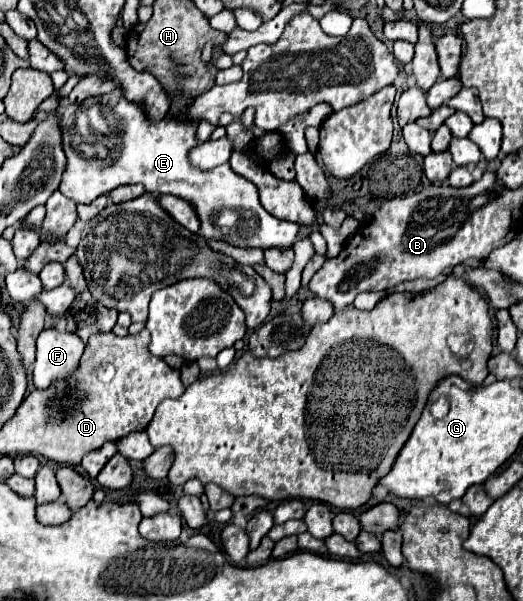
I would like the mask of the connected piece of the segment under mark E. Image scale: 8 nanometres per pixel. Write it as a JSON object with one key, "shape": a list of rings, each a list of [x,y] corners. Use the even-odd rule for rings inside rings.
{"shape":[[[113,90],[109,94],[89,98],[81,106],[75,108],[91,108],[99,106],[103,114],[109,118],[109,128],[111,132],[107,134],[95,134],[97,138],[89,142],[75,142],[73,144],[73,134],[67,134],[67,126],[71,126],[71,106],[69,108],[59,108],[57,114],[61,118],[61,132],[63,132],[63,150],[67,156],[67,166],[63,172],[63,180],[59,190],[75,200],[77,204],[83,202],[93,202],[97,196],[107,194],[123,184],[143,184],[147,192],[155,194],[173,194],[183,200],[189,200],[195,204],[201,220],[201,236],[209,240],[225,240],[233,246],[239,248],[291,248],[293,242],[299,236],[301,226],[295,222],[279,220],[271,216],[261,200],[259,200],[259,188],[235,174],[229,164],[213,168],[209,172],[201,172],[191,166],[187,160],[187,152],[199,144],[195,138],[197,124],[195,122],[185,122],[173,116],[167,116],[159,124],[147,124],[143,120],[143,108],[139,104],[131,104],[129,100],[123,100],[123,94],[119,90]],[[89,148],[105,148],[105,158],[101,156],[91,156],[89,158]]]}

